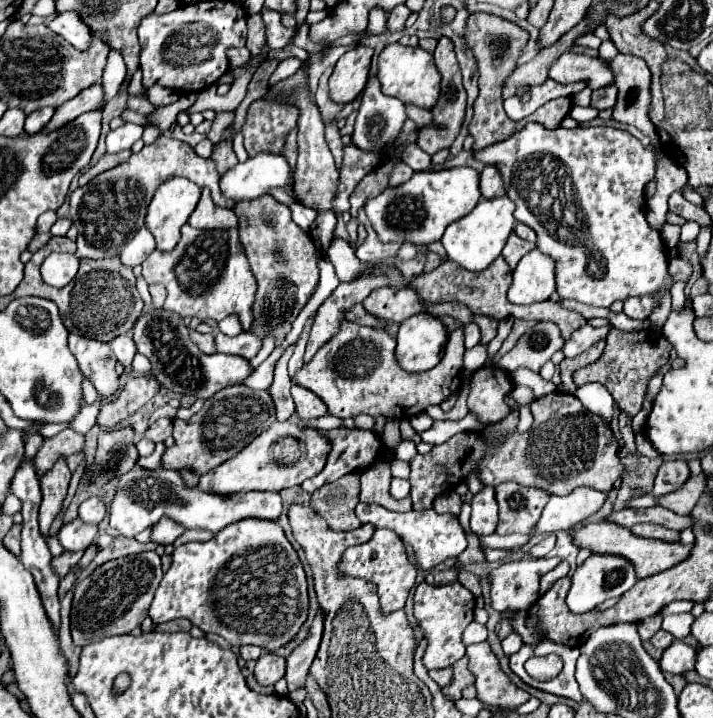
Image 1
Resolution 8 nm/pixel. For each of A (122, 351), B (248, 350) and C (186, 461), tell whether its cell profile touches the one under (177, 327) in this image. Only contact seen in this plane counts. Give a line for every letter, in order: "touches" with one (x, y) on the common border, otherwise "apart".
A: touches (134, 343)
B: touches (233, 354)
C: touches (223, 388)

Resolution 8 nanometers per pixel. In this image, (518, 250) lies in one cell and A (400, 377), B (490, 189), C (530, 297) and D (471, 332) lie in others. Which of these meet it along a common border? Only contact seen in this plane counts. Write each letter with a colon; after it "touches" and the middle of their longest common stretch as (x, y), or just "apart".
A: apart
B: apart
C: touches (523, 256)
D: apart

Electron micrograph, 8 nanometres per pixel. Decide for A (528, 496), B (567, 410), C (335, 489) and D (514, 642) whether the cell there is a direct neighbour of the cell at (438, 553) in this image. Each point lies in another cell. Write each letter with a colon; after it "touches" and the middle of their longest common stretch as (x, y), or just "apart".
A: apart
B: touches (422, 510)
C: touches (356, 514)
D: apart

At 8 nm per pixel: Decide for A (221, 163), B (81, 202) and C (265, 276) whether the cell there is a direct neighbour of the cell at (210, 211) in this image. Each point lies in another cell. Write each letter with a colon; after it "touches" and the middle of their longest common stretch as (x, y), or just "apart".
A: apart
B: touches (213, 200)
C: touches (237, 216)

